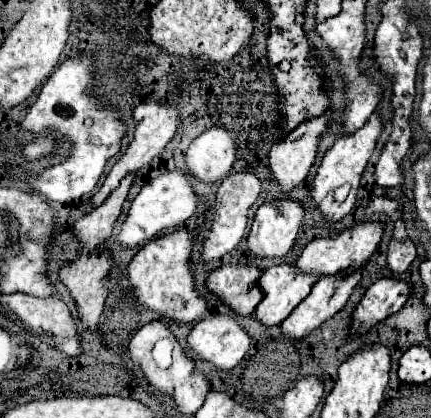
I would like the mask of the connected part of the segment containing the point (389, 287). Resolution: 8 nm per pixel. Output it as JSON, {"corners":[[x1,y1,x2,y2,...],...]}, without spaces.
{"corners":[[379,279,373,283,353,313,351,331,365,335,375,323,397,313,413,295,413,285,403,279]]}

